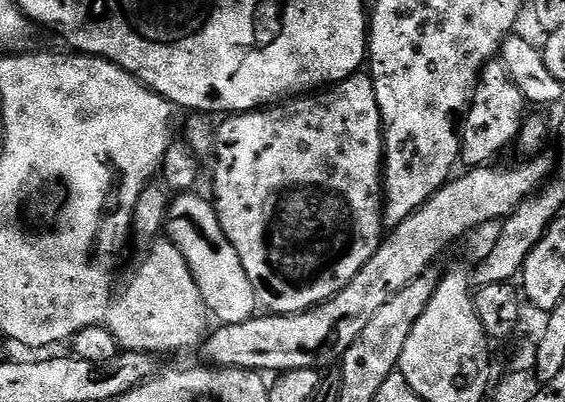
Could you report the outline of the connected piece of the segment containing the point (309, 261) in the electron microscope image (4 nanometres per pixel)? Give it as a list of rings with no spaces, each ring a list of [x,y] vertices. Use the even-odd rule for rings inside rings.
[[[358,71],[351,74],[346,81],[322,88],[296,99],[286,100],[272,107],[253,109],[249,113],[234,113],[226,116],[219,125],[219,136],[215,145],[221,149],[221,158],[217,161],[217,174],[213,177],[212,200],[217,206],[219,223],[231,239],[235,251],[239,251],[239,259],[243,259],[243,267],[247,271],[247,279],[251,279],[251,287],[255,287],[257,304],[262,310],[271,313],[302,313],[322,305],[327,299],[339,295],[363,271],[367,259],[375,255],[383,240],[383,162],[385,159],[385,135],[381,124],[379,103],[375,99],[373,78],[368,72]]]

